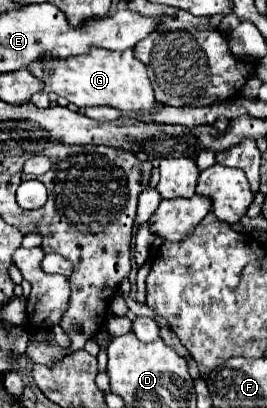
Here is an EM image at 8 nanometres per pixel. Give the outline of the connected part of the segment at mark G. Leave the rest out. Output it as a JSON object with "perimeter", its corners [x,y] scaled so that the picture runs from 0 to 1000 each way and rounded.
{"perimeter":[[[345,123],[315,137],[270,142],[195,142],[165,137],[105,162],[105,172],[165,206],[172,230],[202,225],[255,250],[285,255],[292,265],[330,260],[427,260],[464,275],[517,275],[517,270],[569,270],[592,260],[577,245],[569,206],[554,196],[554,176],[524,147],[502,142],[494,123],[419,127],[419,123]]]}

